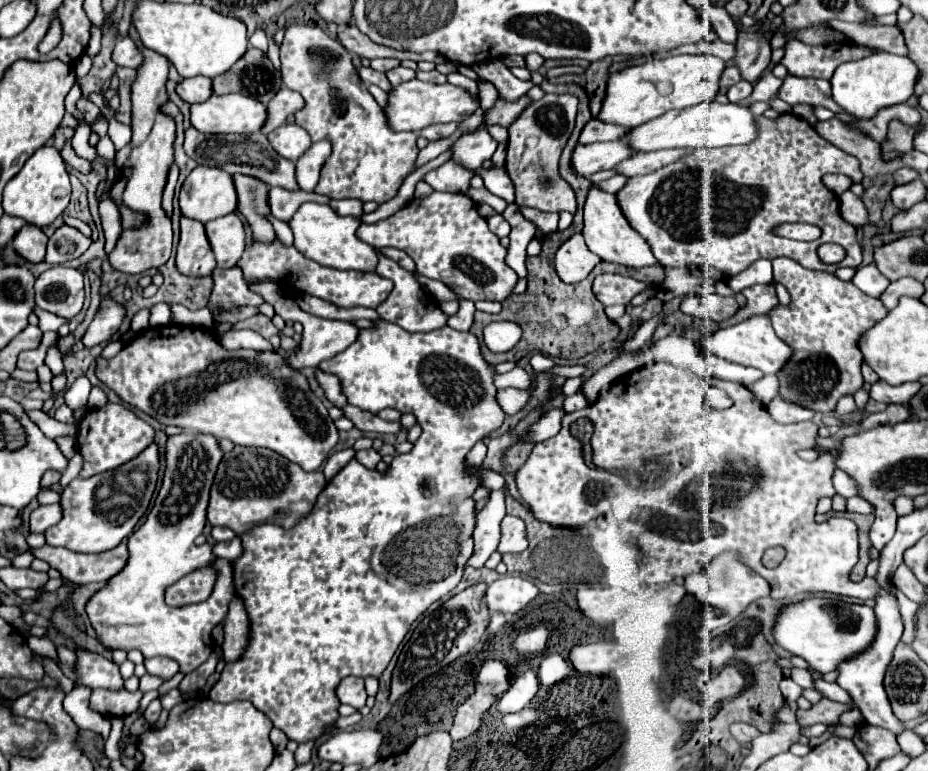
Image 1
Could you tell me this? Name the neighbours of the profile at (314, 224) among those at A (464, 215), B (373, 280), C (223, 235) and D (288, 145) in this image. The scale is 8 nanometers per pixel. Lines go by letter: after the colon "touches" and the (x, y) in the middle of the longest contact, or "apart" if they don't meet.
A: touches (362, 239)
B: touches (328, 265)
C: apart
D: apart

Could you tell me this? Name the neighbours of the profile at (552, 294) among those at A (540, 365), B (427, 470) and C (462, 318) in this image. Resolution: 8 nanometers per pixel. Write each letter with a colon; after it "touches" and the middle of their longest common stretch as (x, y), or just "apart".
A: touches (542, 353)
B: touches (484, 357)
C: touches (473, 320)

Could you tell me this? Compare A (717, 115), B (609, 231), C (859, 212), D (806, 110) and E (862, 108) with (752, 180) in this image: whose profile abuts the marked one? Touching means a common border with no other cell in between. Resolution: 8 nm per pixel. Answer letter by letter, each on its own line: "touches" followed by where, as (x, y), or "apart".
A: touches (736, 144)
B: touches (635, 229)
C: touches (843, 217)
D: touches (803, 118)
E: apart

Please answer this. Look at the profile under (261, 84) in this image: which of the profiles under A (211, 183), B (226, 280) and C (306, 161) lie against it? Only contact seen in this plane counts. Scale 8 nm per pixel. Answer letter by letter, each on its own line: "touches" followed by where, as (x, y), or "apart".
A: apart
B: apart
C: apart

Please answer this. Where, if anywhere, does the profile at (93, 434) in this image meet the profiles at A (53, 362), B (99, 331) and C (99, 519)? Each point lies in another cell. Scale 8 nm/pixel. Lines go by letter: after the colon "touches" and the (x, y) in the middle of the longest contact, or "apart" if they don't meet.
A: apart
B: apart
C: touches (119, 466)

